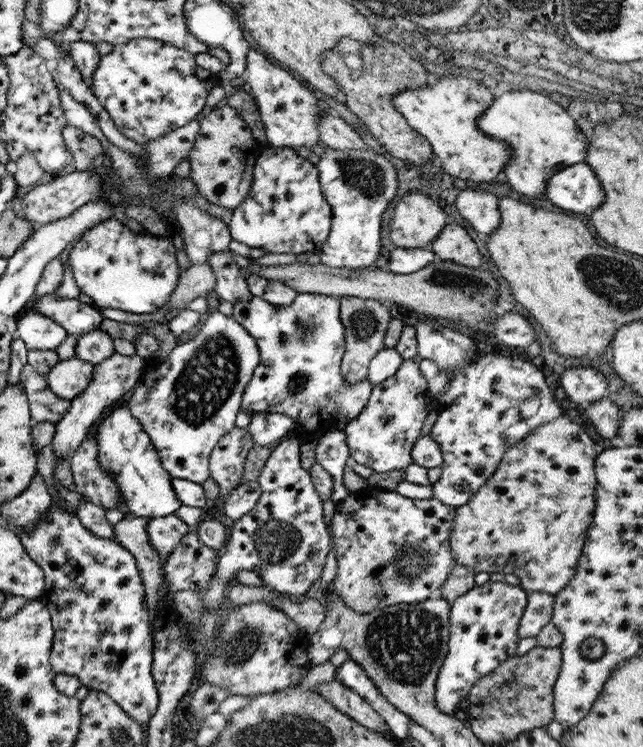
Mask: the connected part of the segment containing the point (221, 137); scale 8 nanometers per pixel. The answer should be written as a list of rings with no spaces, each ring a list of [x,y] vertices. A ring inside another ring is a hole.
[[[220,103],[213,107],[207,116],[200,118],[198,135],[188,154],[189,178],[196,192],[209,204],[231,211],[237,208],[248,195],[252,168],[261,149],[233,106]]]

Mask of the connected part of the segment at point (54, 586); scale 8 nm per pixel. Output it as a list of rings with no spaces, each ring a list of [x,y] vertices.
[[[52,504],[46,513],[34,524],[32,529],[26,531],[13,530],[18,536],[19,542],[22,544],[27,556],[39,565],[43,571],[44,587],[42,594],[39,596],[39,601],[44,604],[47,612],[50,614],[50,623],[53,630],[52,645],[49,653],[49,664],[54,674],[70,674],[77,678],[81,685],[88,688],[89,691],[104,692],[110,696],[123,712],[127,713],[135,722],[139,724],[148,724],[148,720],[154,715],[156,706],[158,705],[158,694],[155,688],[155,683],[150,673],[150,666],[152,659],[152,640],[153,633],[151,633],[150,619],[151,616],[147,610],[146,600],[144,597],[144,586],[140,581],[140,574],[136,567],[136,562],[130,552],[121,547],[119,543],[104,538],[95,536],[89,532],[80,523],[80,520],[71,510],[65,510],[59,504]]]

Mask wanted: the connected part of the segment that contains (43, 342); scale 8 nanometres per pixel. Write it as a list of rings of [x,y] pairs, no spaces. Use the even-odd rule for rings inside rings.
[[[26,307],[16,322],[15,335],[23,341],[29,350],[53,350],[67,338],[68,332],[36,312]]]

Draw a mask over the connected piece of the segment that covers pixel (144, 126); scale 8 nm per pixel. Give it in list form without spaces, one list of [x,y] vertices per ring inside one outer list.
[[[131,39],[112,45],[111,52],[100,57],[92,74],[92,93],[109,113],[115,128],[138,145],[157,140],[172,130],[191,122],[205,106],[205,98],[213,86],[219,84],[218,75],[201,68],[183,49],[162,40]]]

